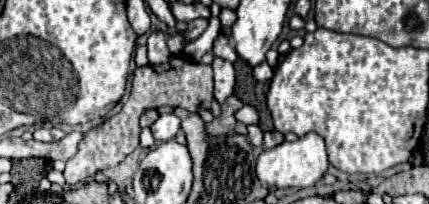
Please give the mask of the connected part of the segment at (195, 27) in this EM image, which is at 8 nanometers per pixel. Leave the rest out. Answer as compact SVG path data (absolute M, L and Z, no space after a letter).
M196 18L196 20L192 20L192 22L188 22L188 28L184 30L184 38L190 42L190 40L196 40L204 30L206 30L206 26L208 26L208 20L206 18Z

